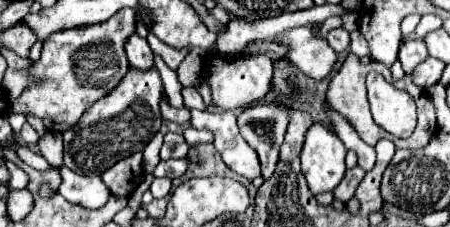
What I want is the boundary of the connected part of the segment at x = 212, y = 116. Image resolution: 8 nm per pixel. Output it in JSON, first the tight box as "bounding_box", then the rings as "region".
{"bounding_box":[190,111,260,179],"region":[[[192,111],[190,125],[200,129],[210,129],[214,133],[214,145],[222,155],[224,163],[242,177],[254,179],[260,175],[260,161],[256,151],[244,141],[238,131],[236,115],[226,113],[208,113],[208,111]]]}

